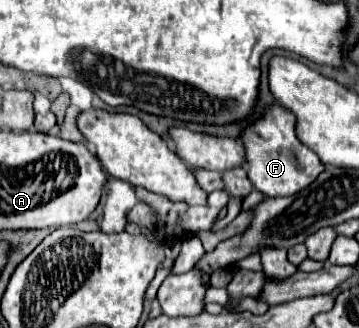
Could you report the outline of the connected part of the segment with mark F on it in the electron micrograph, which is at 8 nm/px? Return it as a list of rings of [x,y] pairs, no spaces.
[[[273,105],[263,119],[243,131],[243,143],[247,149],[247,175],[253,181],[255,189],[265,197],[285,197],[295,195],[301,189],[309,187],[319,173],[325,169],[315,151],[297,139],[295,133],[295,115],[285,111],[281,105]]]

